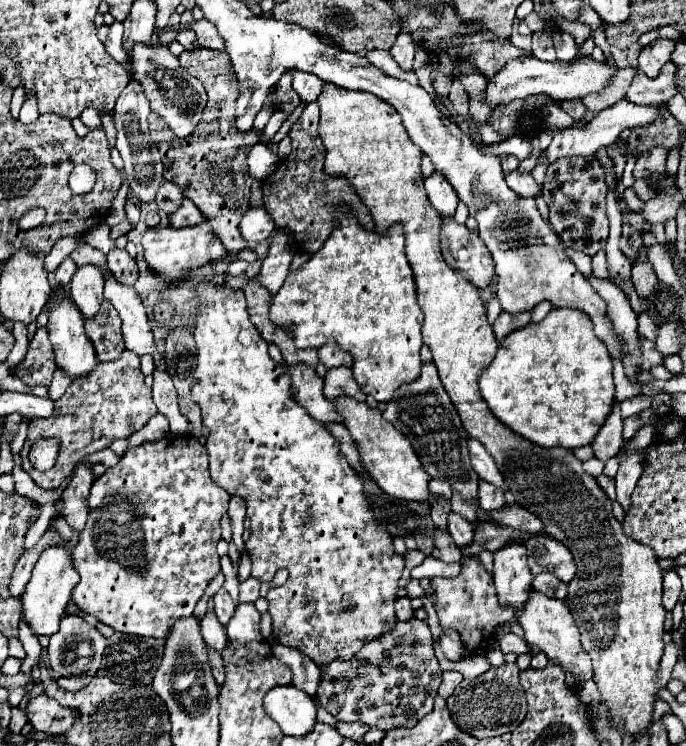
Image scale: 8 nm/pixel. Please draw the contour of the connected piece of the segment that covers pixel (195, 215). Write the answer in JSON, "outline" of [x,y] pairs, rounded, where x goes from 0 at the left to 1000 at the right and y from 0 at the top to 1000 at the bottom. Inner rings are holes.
{"outline":[[[267,267],[264,277],[246,288],[246,302],[261,307],[261,304],[281,304],[281,302],[290,302],[296,299],[299,291],[293,288],[293,283],[281,275],[281,269],[276,267]]]}

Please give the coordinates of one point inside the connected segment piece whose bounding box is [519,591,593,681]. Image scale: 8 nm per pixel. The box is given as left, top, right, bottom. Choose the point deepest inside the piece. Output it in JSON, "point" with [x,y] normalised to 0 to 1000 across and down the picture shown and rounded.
{"point":[800,842]}

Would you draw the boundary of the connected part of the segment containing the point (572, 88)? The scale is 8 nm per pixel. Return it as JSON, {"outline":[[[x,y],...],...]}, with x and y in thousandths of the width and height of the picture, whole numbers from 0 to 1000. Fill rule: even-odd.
{"outline":[[[780,76],[771,79],[751,79],[739,82],[730,95],[724,95],[722,103],[710,109],[707,117],[707,135],[716,146],[727,141],[739,141],[751,133],[768,133],[774,127],[800,127],[809,135],[824,133],[850,133],[859,125],[873,125],[891,106],[891,87],[888,84],[870,84],[862,76],[841,76],[838,82],[786,82]]]}

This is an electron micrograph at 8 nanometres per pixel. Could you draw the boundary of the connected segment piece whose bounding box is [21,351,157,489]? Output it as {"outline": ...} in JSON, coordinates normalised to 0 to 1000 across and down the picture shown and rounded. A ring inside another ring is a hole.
{"outline":[[[179,471],[176,481],[141,487],[141,492],[103,511],[98,527],[80,538],[80,554],[69,562],[51,559],[42,567],[42,580],[36,588],[36,597],[31,602],[31,626],[42,639],[63,655],[83,655],[95,639],[101,639],[103,629],[124,613],[138,605],[147,605],[159,597],[150,597],[150,588],[156,594],[168,588],[185,588],[191,580],[203,578],[226,554],[229,546],[220,532],[220,521],[208,513],[208,500],[203,495],[203,476],[194,476],[191,471]],[[80,586],[89,591],[83,621],[74,631],[51,631],[39,615],[39,607],[45,597],[57,588]]]}

